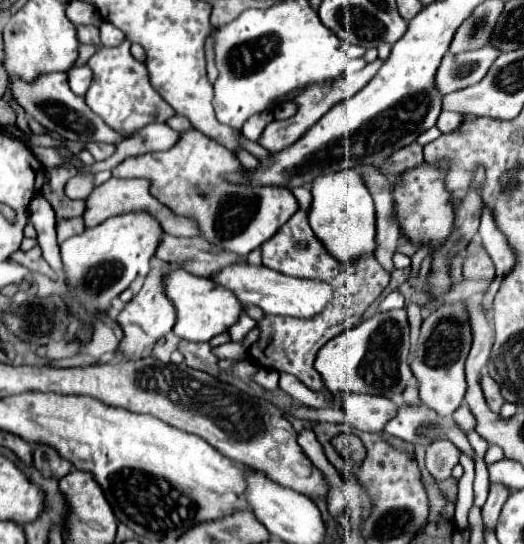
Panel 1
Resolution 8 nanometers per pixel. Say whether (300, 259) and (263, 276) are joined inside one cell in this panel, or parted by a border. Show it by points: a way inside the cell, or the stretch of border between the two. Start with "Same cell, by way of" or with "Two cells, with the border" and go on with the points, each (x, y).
Two cells, with the border (263, 266), (279, 271), (283, 275), (290, 275), (301, 279), (318, 279), (332, 285), (337, 290), (337, 294), (326, 308)

